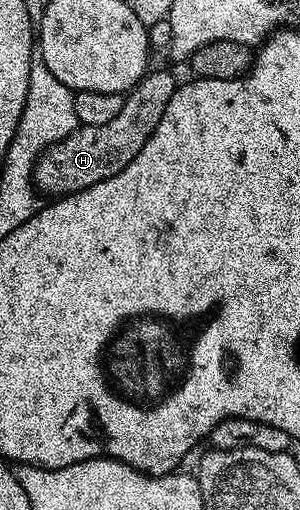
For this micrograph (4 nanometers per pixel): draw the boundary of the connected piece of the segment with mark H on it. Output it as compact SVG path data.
M151 69L125 95L126 103L124 108L120 108L116 120L108 120L108 124L99 126L79 125L67 138L60 139L40 155L34 166L35 187L43 195L65 196L116 176L138 155L140 148L144 148L152 132L156 132L156 124L160 124L160 116L164 116L164 108L168 100L172 100L175 89L176 81L168 71Z

